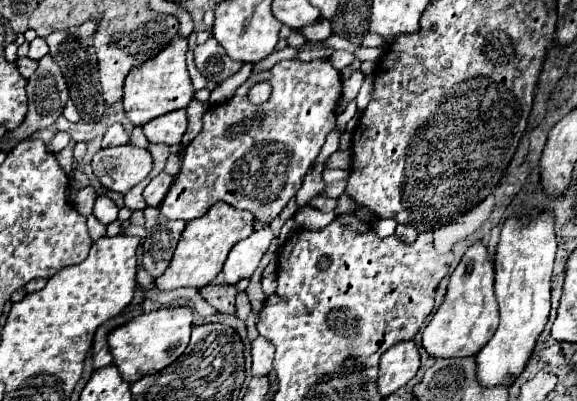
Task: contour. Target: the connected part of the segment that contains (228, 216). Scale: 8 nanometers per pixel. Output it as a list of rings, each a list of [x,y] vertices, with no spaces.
[[[216,202],[202,218],[196,218],[186,224],[178,240],[178,248],[174,250],[172,262],[168,270],[160,278],[156,278],[156,286],[160,290],[174,290],[180,286],[202,288],[210,284],[222,270],[224,260],[232,250],[232,246],[242,238],[248,238],[252,232],[254,232],[254,216],[250,212],[236,210],[226,202]]]

